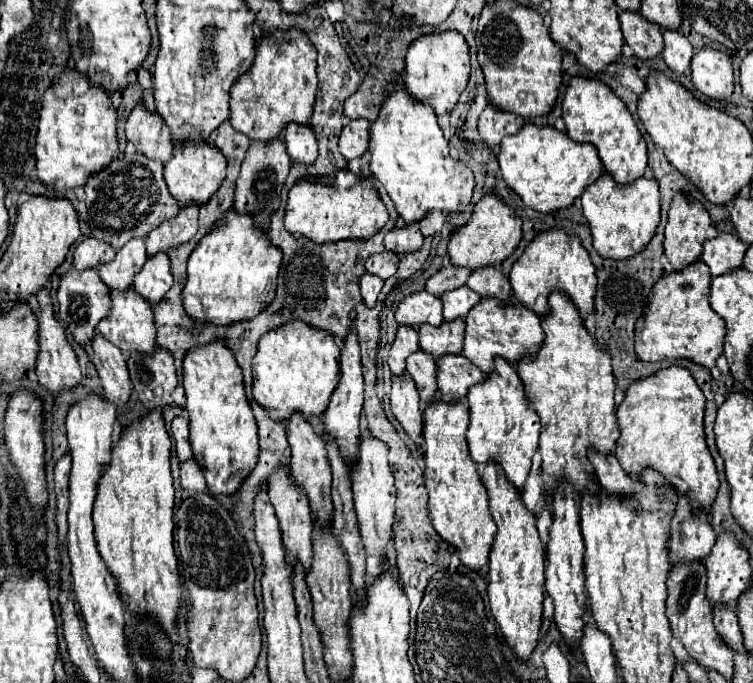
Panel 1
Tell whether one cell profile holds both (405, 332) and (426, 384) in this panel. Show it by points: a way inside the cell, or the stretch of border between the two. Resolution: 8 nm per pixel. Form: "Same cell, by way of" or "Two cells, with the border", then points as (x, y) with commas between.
Two cells, with the border (406, 373), (407, 358), (411, 354), (414, 354), (415, 352), (417, 352), (417, 350), (420, 349)

